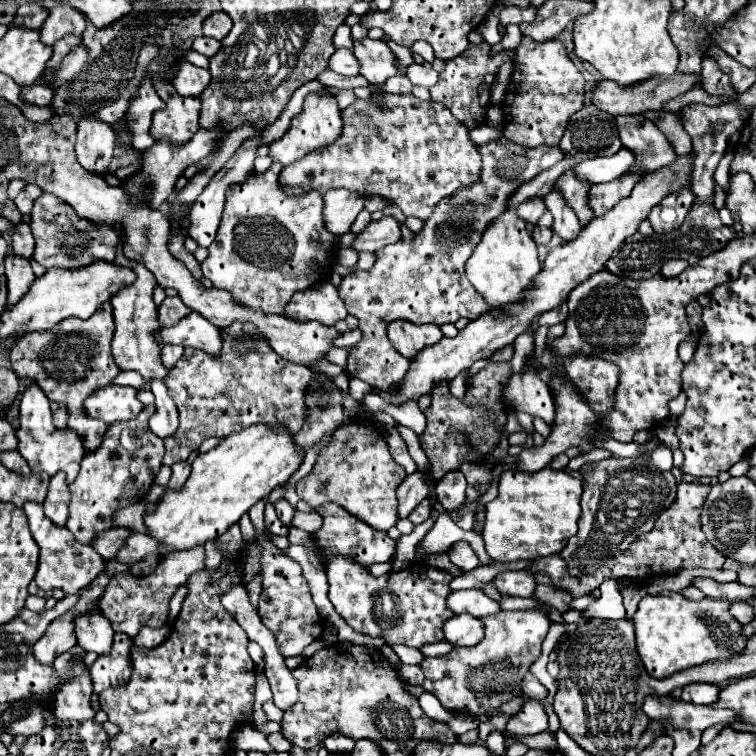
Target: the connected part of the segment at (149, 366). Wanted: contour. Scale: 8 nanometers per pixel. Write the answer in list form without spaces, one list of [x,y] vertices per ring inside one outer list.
[[[119,241],[119,245],[117,245],[115,263],[121,265],[121,267],[133,269],[137,279],[111,297],[113,315],[115,315],[115,327],[117,327],[113,343],[111,343],[113,359],[115,359],[117,367],[121,371],[137,371],[147,383],[151,383],[155,379],[163,381],[167,377],[169,369],[161,363],[161,345],[155,339],[157,329],[161,329],[161,323],[159,323],[159,317],[157,317],[157,305],[153,303],[153,289],[157,287],[157,279],[153,277],[151,271],[145,269],[143,263],[127,259],[123,255],[123,241]]]

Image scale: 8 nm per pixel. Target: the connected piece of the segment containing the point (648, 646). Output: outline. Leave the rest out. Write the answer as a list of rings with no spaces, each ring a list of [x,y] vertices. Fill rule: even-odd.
[[[681,593],[671,595],[645,595],[633,615],[637,653],[655,679],[671,677],[675,671],[701,665],[709,659],[729,659],[745,649],[745,637],[741,637],[741,625],[731,617],[727,601],[713,601],[709,597],[701,601],[689,601]]]

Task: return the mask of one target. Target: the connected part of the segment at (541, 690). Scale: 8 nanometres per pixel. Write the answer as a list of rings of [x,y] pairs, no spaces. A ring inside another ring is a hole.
[[[527,673],[525,681],[523,681],[523,693],[529,699],[545,699],[549,691],[545,689],[545,685],[541,685],[541,681],[533,673]]]

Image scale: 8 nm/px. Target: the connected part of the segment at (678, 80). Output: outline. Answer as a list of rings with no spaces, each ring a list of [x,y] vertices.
[[[673,73],[669,77],[653,77],[653,81],[645,81],[645,85],[639,85],[637,89],[617,89],[613,81],[599,81],[591,89],[591,103],[611,115],[635,115],[635,113],[645,113],[645,111],[659,111],[665,101],[679,97],[687,93],[697,81],[701,81],[701,75],[685,75],[685,73]]]

